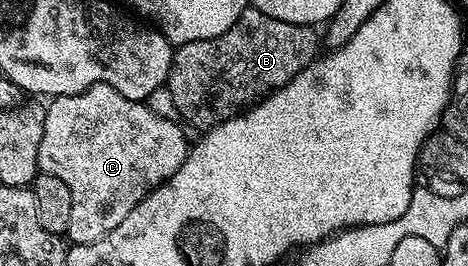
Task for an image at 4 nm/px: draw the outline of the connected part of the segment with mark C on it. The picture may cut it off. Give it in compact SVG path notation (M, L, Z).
M95 84L78 94L59 94L50 102L53 103L48 103L45 106L43 141L39 143L37 169L42 174L50 174L51 176L58 177L59 180L63 180L63 184L67 184L67 189L71 192L71 224L67 231L67 238L70 243L94 242L103 236L107 236L107 232L111 232L111 228L119 228L119 224L123 224L123 219L127 216L127 212L131 212L131 208L135 208L135 204L142 202L156 186L168 180L179 168L179 164L183 164L183 160L189 154L190 139L185 139L184 132L180 130L182 127L172 117L169 119L164 118L161 114L156 114L149 107L149 104L145 102L127 100L127 96L123 96L123 92L115 92L115 88L111 88L107 84Z

